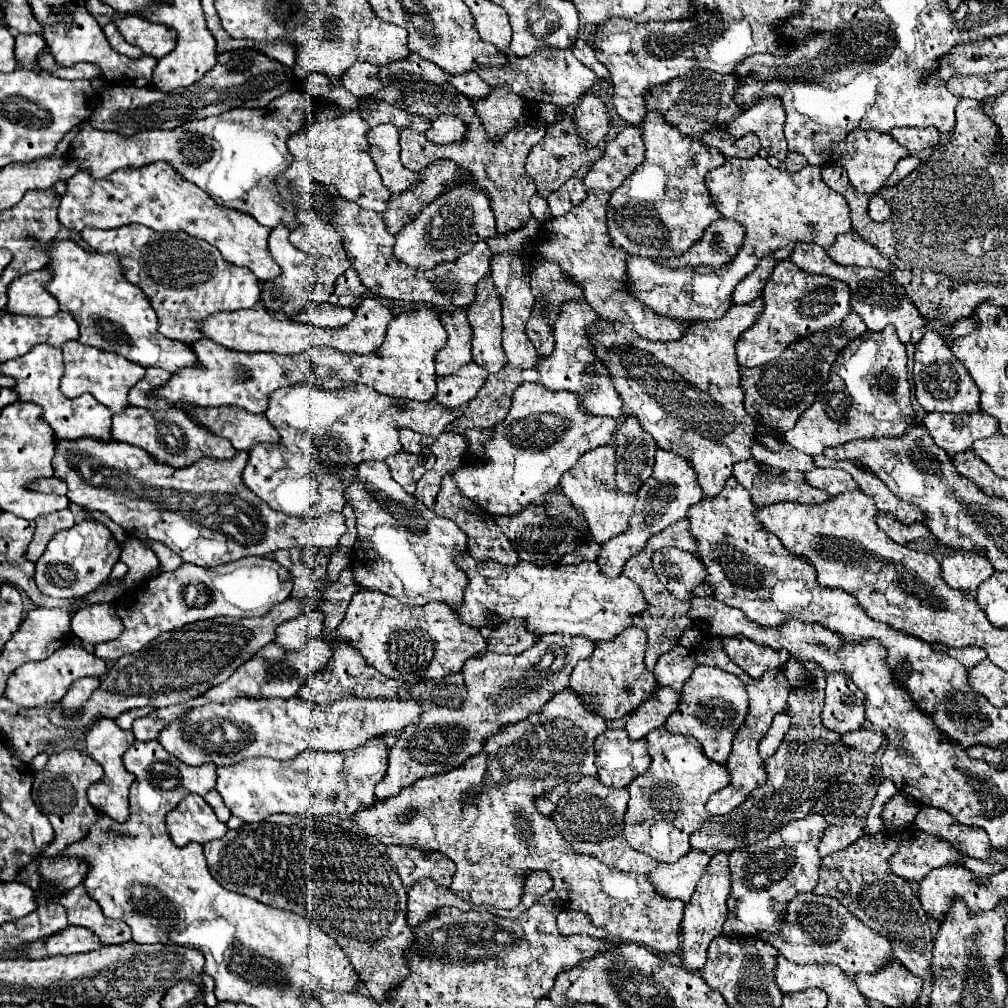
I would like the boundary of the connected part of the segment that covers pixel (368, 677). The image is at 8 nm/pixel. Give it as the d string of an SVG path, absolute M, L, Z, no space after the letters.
M335 640L331 648L333 648L331 660L323 670L317 672L317 676L313 676L305 686L301 686L299 698L307 698L309 702L315 704L327 704L339 698L389 698L391 700L393 690L395 692L399 690L399 684L395 680L381 674L377 668L371 668L371 664L367 664L367 660L359 656L359 650L353 648L347 640Z

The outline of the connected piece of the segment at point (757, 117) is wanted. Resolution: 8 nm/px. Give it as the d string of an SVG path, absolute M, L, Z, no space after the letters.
M761 100L757 106L751 106L731 120L731 134L739 138L747 132L755 132L769 156L775 156L779 162L783 162L787 156L783 120L785 112L783 106L779 106L779 100Z

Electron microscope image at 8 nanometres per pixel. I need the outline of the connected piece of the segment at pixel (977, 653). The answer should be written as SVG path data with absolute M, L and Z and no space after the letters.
M967 646L967 648L949 648L947 654L955 660L959 660L965 668L973 668L975 664L979 664L981 660L987 658L987 652L983 652L983 648L977 646Z

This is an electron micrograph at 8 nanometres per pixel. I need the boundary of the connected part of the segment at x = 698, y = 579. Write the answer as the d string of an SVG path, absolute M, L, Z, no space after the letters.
M661 548L651 558L657 578L679 600L691 600L693 590L705 580L707 570L699 560L679 548Z

